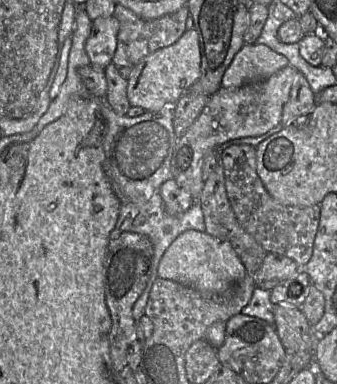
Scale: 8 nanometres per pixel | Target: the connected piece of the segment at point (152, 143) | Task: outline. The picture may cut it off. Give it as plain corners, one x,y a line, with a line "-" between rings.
105,101
102,114
107,130
103,142
105,172
111,187
120,201
120,212
110,239
123,232
133,232
149,238
153,245
153,260
160,263
171,243
186,230
205,232
204,215
200,204
193,205
183,214
167,214
160,189
164,182
172,179
171,157
178,141
173,126
173,109
167,107
157,112
146,111
138,117
118,115

